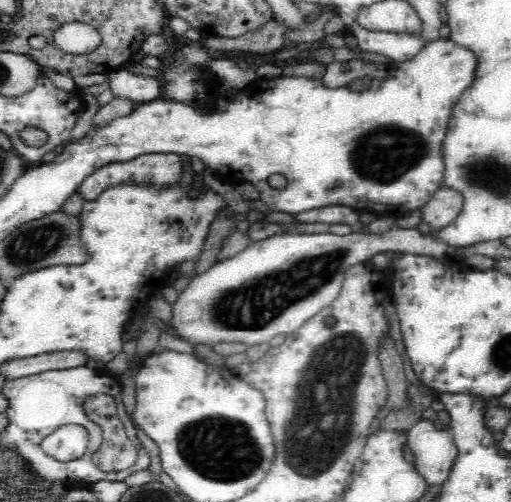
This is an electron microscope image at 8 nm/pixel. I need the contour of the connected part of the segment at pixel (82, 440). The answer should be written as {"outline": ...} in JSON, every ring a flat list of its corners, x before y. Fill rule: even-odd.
{"outline":[[64,425,55,433,48,435,41,443,44,454,59,462,66,463,85,456,89,436,81,426]]}

